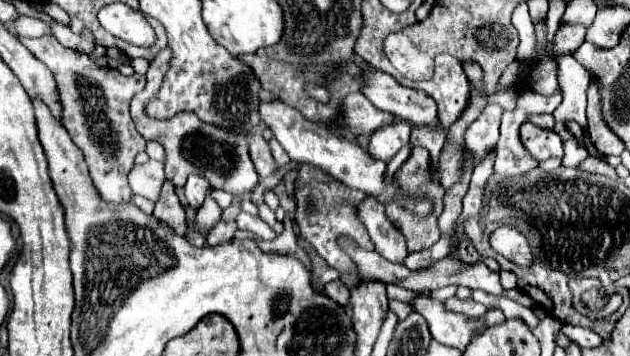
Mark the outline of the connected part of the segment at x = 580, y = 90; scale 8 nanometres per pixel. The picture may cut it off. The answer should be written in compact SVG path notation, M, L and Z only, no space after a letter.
M560 55L556 59L558 65L558 85L562 89L562 103L554 111L556 117L556 133L566 141L572 137L564 125L566 119L574 119L580 123L582 129L586 129L586 89L590 85L590 73L572 57L572 55Z

